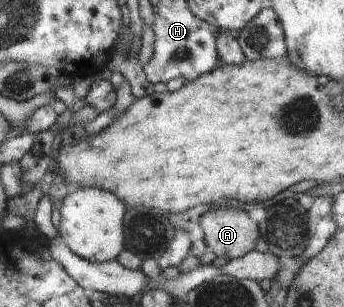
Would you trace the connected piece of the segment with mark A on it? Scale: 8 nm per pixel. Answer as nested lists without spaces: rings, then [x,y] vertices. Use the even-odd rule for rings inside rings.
[[[216,206],[201,216],[200,224],[207,248],[216,256],[238,259],[257,247],[258,226],[246,211]]]

